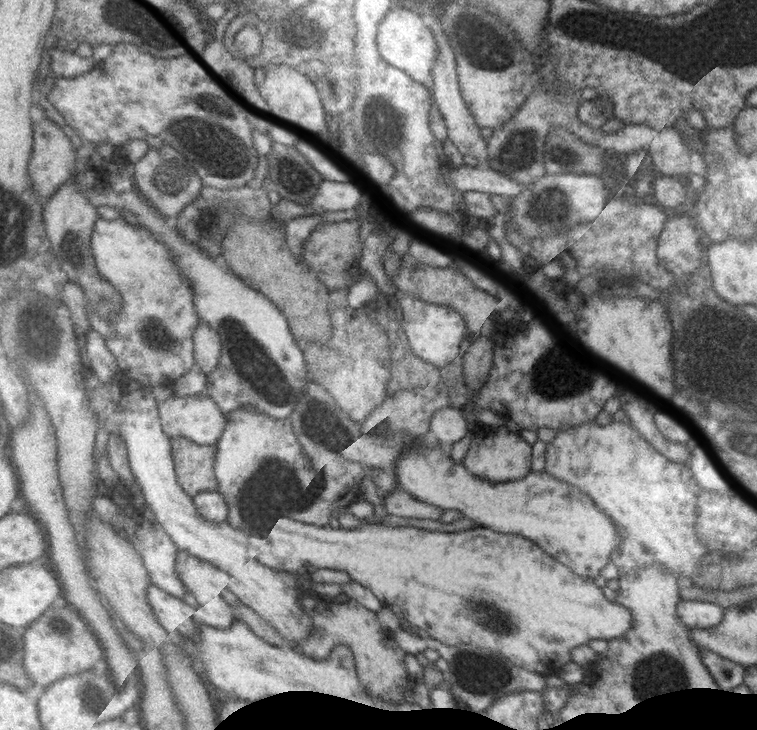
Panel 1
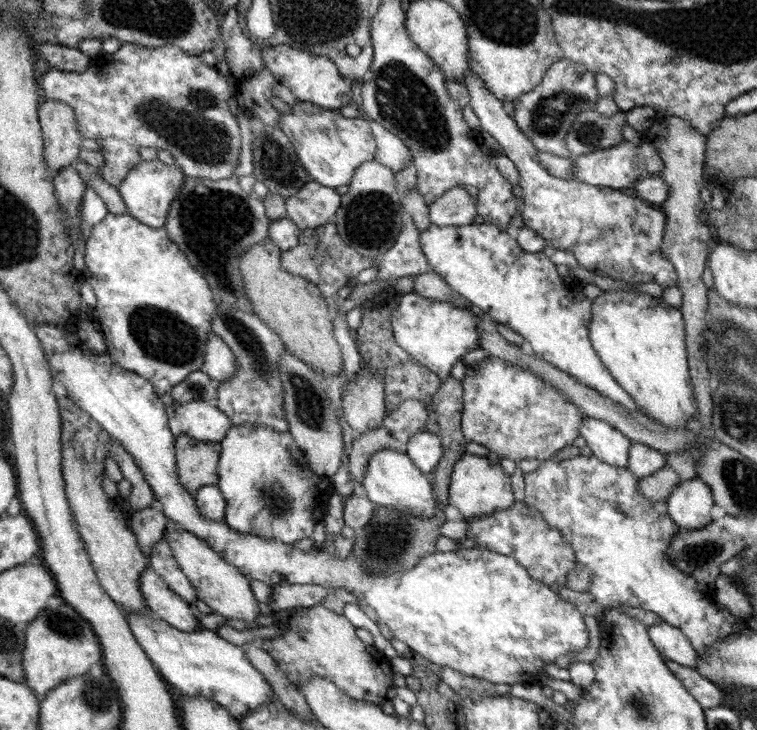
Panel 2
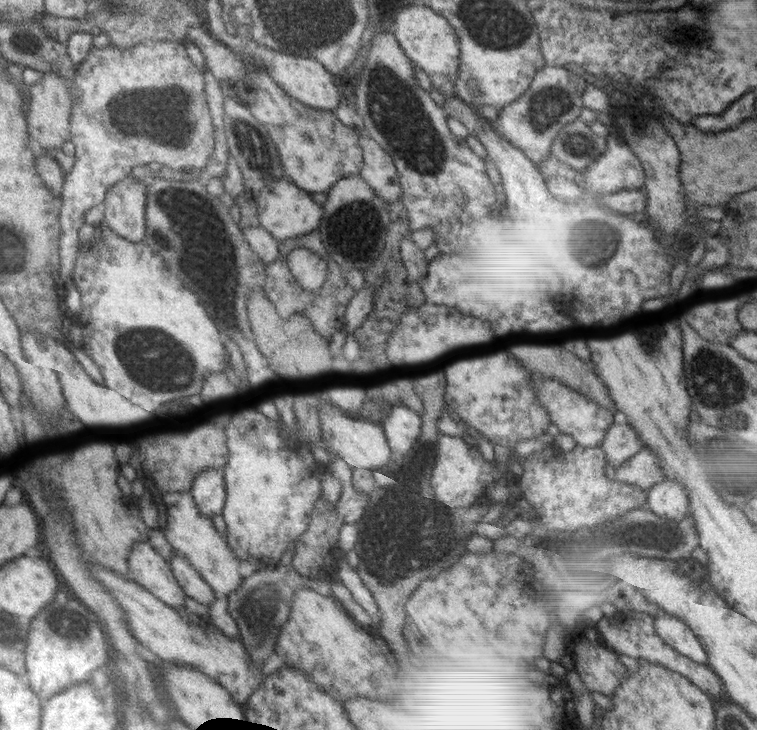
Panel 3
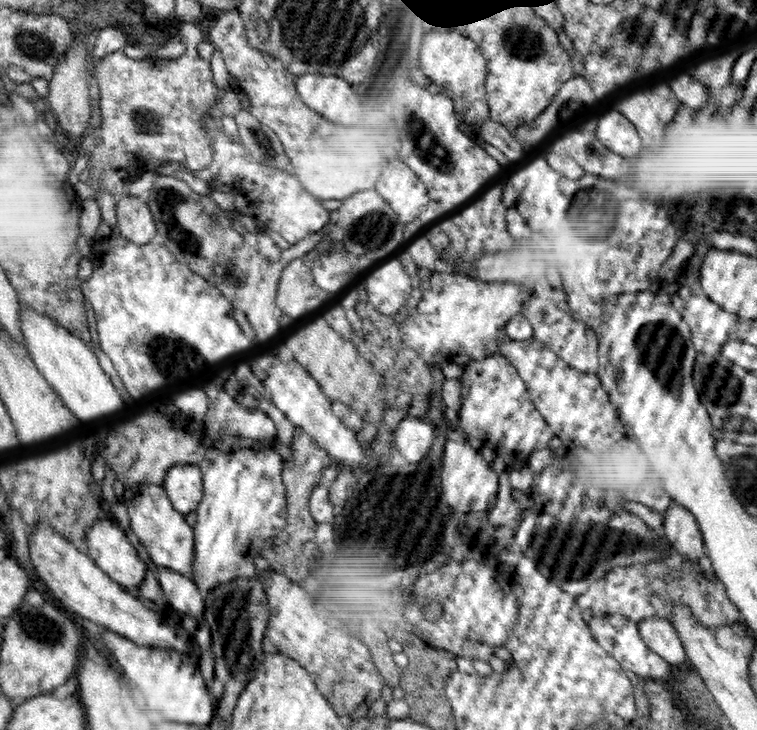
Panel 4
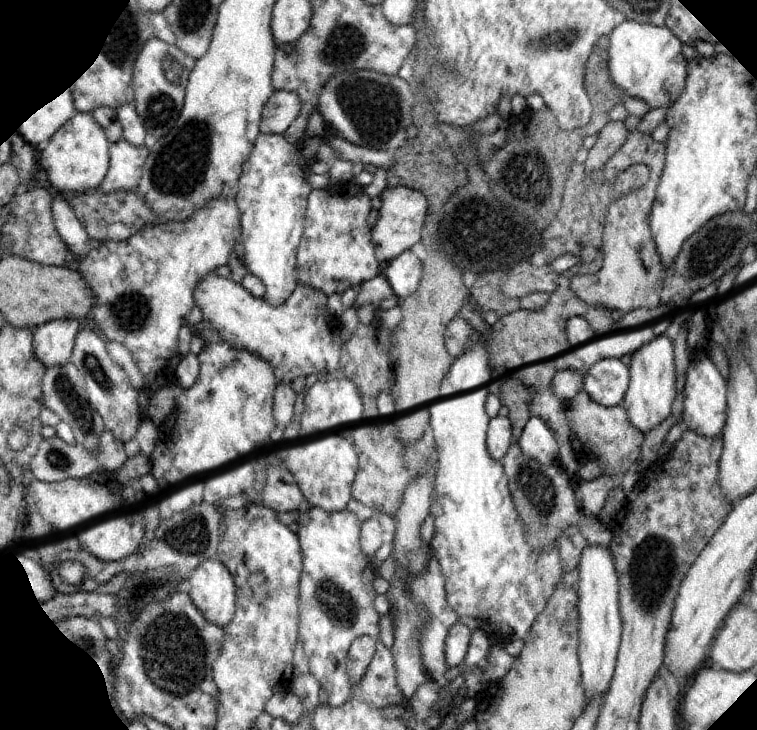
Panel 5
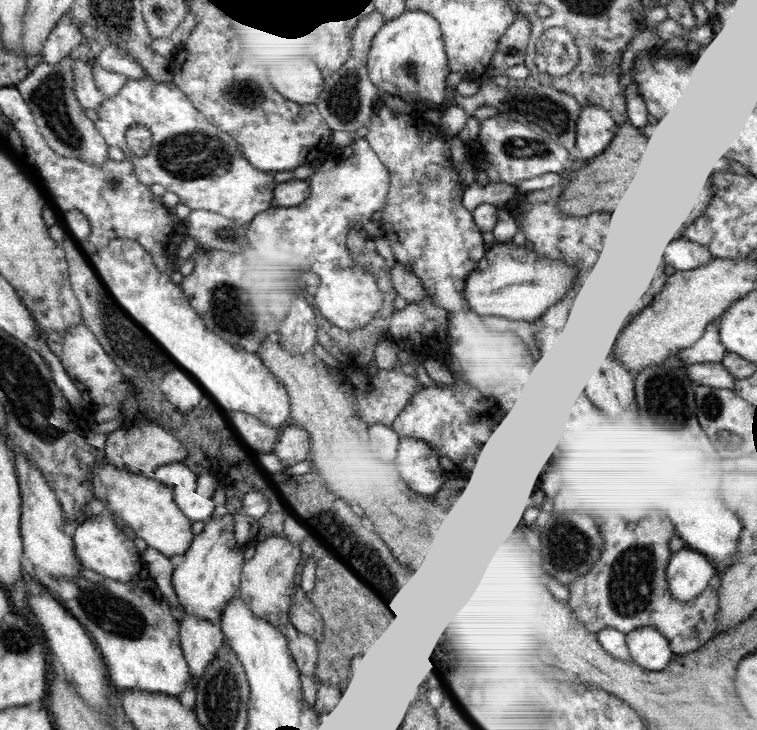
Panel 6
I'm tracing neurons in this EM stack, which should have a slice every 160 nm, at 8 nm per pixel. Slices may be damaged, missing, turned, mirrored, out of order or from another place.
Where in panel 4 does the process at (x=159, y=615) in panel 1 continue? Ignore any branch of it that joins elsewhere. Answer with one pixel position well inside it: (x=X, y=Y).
(x=109, y=547)

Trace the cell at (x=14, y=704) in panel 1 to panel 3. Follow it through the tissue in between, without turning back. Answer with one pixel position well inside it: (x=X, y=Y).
(x=0, y=710)

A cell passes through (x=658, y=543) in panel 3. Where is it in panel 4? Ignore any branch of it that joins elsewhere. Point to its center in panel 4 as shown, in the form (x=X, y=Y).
(x=572, y=556)

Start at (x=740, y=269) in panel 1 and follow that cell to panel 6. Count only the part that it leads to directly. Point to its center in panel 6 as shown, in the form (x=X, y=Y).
(x=754, y=326)

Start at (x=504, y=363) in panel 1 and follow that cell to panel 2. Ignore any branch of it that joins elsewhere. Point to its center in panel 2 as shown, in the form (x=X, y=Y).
(x=517, y=416)

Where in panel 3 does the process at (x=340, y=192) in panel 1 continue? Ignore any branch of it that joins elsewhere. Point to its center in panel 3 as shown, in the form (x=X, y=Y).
(x=285, y=210)

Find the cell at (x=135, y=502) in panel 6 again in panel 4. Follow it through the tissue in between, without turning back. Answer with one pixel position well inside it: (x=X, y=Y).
(x=167, y=538)

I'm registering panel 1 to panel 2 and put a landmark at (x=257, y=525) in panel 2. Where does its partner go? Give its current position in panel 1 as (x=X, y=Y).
(x=252, y=529)

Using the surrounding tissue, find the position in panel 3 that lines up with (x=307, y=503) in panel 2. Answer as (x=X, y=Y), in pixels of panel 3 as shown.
(x=318, y=492)

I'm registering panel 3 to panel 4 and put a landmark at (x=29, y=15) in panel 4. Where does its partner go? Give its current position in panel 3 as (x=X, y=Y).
(x=11, y=6)

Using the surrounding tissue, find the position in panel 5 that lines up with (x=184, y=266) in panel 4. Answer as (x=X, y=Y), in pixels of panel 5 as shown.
(x=440, y=578)

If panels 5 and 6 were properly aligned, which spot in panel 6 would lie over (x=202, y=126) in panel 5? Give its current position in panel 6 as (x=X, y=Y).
(x=678, y=425)

